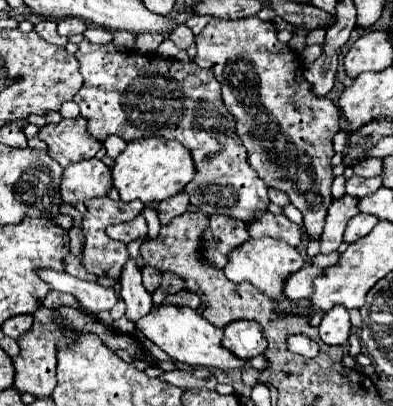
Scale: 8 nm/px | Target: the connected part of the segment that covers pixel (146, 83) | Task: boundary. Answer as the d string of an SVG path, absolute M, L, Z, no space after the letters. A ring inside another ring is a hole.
M82 41L76 51L80 63L80 73L84 77L84 87L76 93L74 101L80 105L80 115L88 121L88 131L98 141L104 141L108 135L120 135L124 141L136 137L170 137L180 141L194 159L194 179L184 187L184 193L190 197L190 205L196 207L202 215L230 215L242 219L244 223L252 221L256 211L266 211L268 205L268 187L252 171L246 159L246 149L238 135L234 133L234 117L228 113L220 99L220 83L214 79L212 71L198 67L196 63L180 63L176 59L162 59L158 55L142 55L138 51L118 51L114 45L94 45Z

